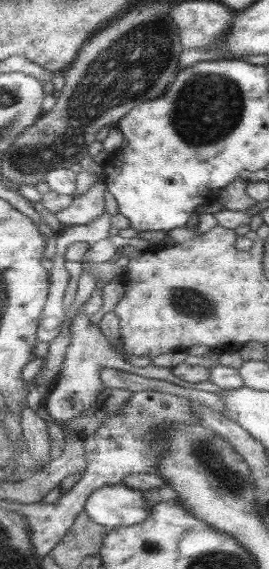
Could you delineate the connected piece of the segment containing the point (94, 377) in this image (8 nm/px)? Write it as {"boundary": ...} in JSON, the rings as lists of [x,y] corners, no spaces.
{"boundary":[[[83,306],[73,316],[69,324],[70,342],[65,346],[65,355],[62,361],[60,373],[55,378],[53,385],[44,398],[44,408],[50,418],[61,422],[62,426],[68,420],[76,418],[84,410],[91,408],[96,398],[106,386],[100,381],[99,375],[102,369],[115,369],[121,372],[131,373],[146,379],[160,380],[182,386],[182,388],[196,388],[196,390],[206,390],[212,394],[221,395],[223,390],[214,386],[211,382],[204,381],[196,384],[190,384],[179,380],[171,374],[169,368],[160,368],[152,365],[136,368],[127,363],[122,355],[116,354],[107,343],[105,336],[102,336],[101,330],[97,325],[88,323],[88,316],[83,314]]]}

